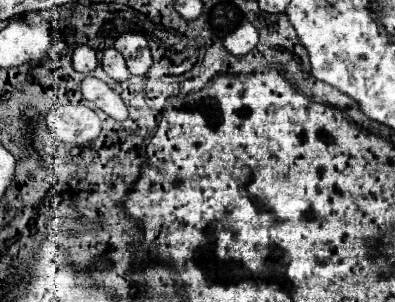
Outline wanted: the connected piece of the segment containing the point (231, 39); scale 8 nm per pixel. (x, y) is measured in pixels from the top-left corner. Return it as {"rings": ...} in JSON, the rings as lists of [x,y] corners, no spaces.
{"rings":[[[250,22],[240,24],[234,32],[230,32],[224,38],[226,50],[234,56],[244,56],[244,54],[252,52],[256,48],[256,44],[258,44],[258,30]]]}

